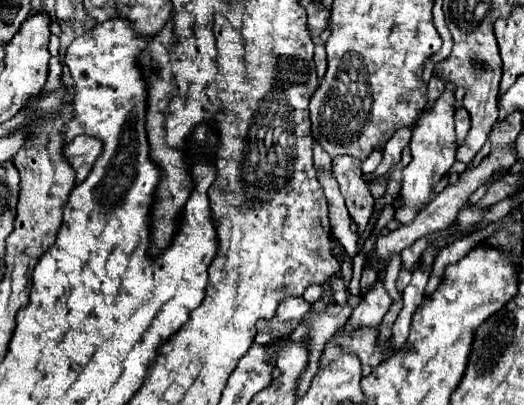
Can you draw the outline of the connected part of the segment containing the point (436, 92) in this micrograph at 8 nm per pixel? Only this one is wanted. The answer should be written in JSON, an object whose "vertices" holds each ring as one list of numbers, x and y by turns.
{"vertices":[[433,76,431,80,429,80,429,104,433,102,433,100,437,100,439,96,441,96,441,92,445,90,445,84,443,84,443,80,437,76]]}

